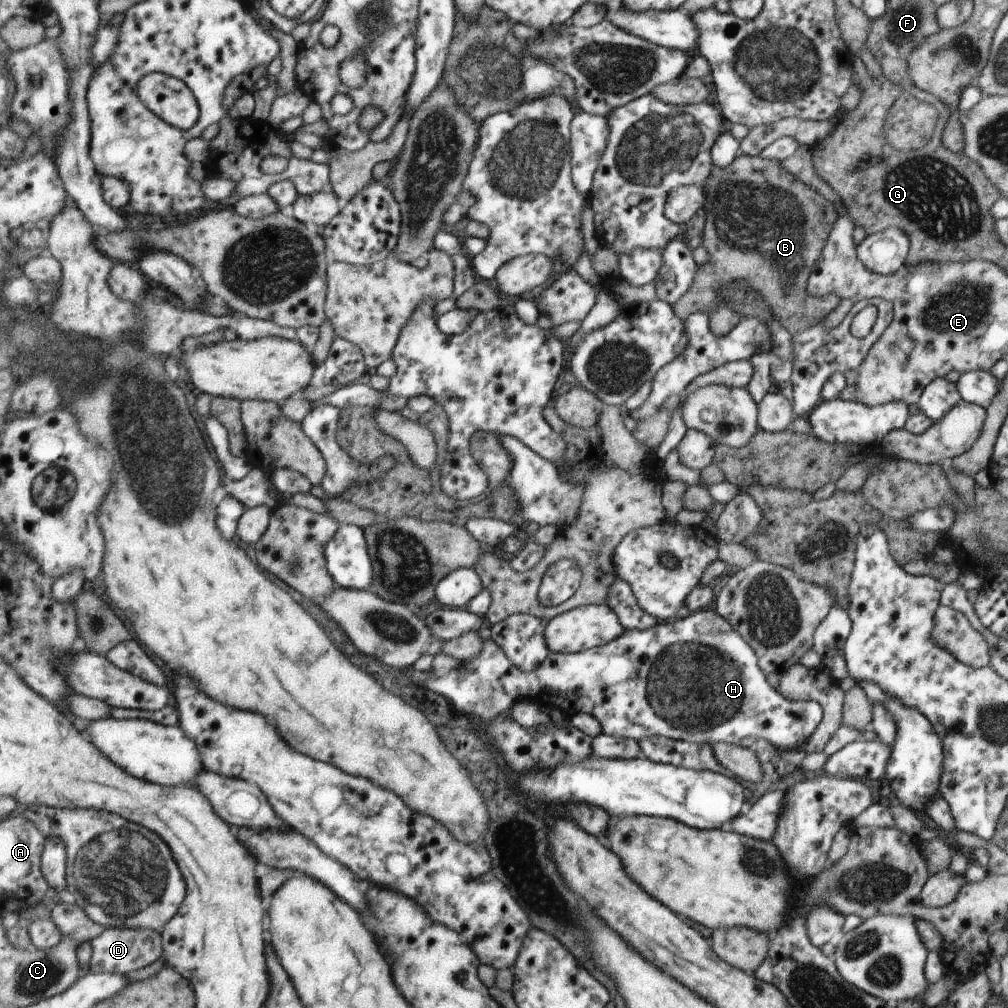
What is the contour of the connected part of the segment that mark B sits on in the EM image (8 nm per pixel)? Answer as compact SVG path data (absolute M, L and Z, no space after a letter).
M739 153L725 168L712 167L712 174L701 186L707 194L707 202L703 206L705 223L700 246L706 250L708 259L702 265L696 265L690 287L687 287L683 296L671 305L673 312L682 320L691 315L691 312L697 311L709 312L711 316L713 294L719 288L724 288L729 281L742 279L746 284L733 286L749 286L755 295L757 292L759 294L769 292L765 296L766 308L772 311L787 334L795 334L822 322L823 318L838 305L840 298L836 294L809 295L806 291L806 282L834 222L838 219L833 205L808 185L785 172L776 160L766 159L761 155L749 156Z

